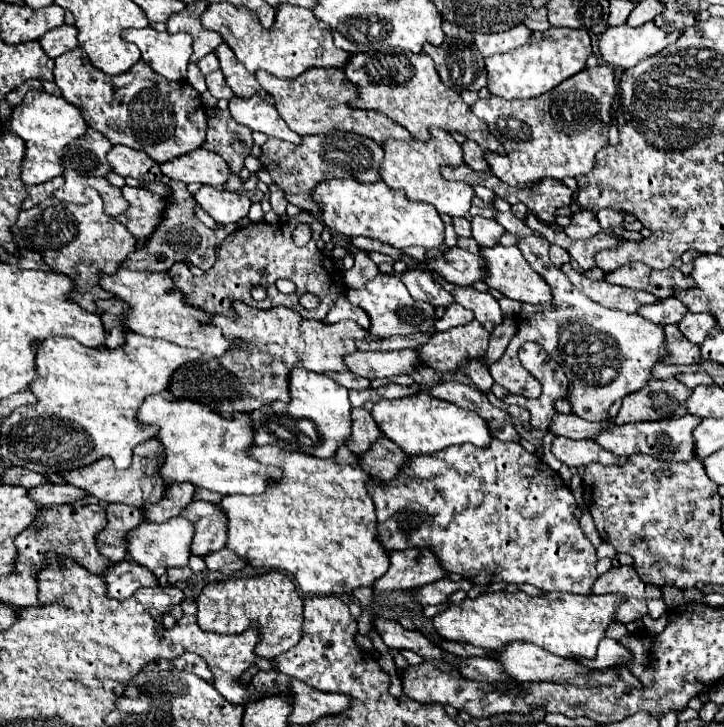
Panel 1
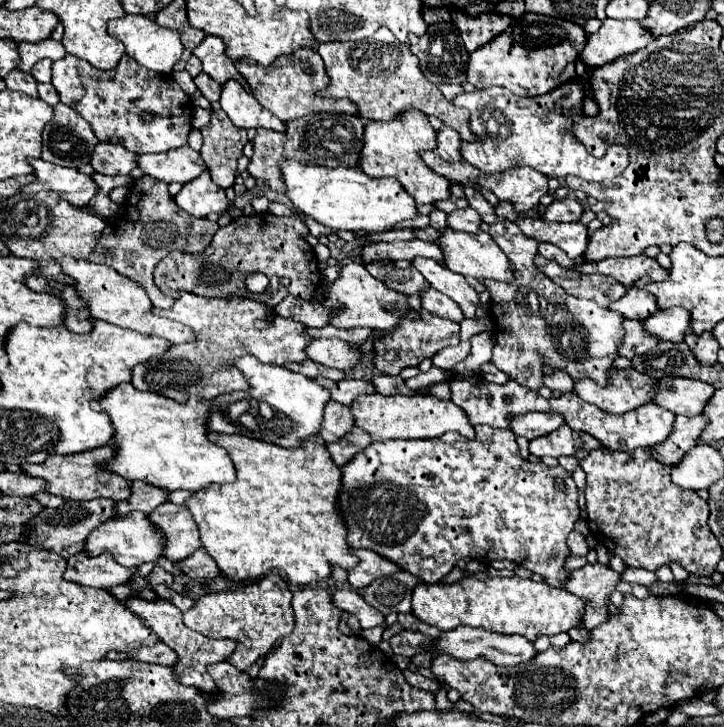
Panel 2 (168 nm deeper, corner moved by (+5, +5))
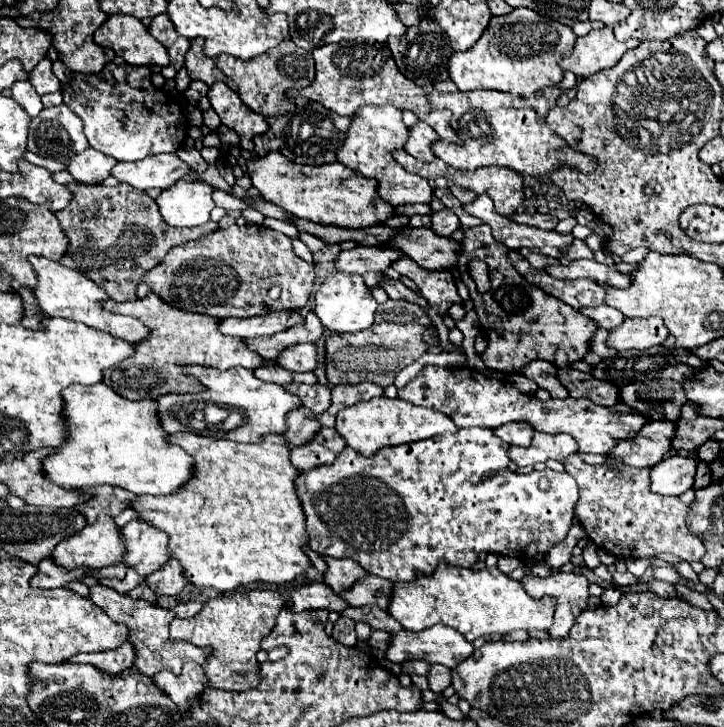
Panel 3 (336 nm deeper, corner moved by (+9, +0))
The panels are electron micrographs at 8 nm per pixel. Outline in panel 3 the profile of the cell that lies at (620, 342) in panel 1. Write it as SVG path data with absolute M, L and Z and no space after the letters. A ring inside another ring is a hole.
M487 224L469 228L461 226L463 240L459 242L461 250L457 252L457 270L463 284L469 288L471 300L475 304L475 312L481 322L481 332L487 338L487 348L481 354L481 360L489 370L499 372L517 372L531 360L549 360L557 368L567 368L567 364L581 360L587 354L589 336L597 330L597 326L585 316L581 316L575 308L553 300L553 296L541 292L541 288L529 284L511 264L505 260L507 248L501 248L493 240ZM471 258L479 258L487 262L491 288L485 294L475 290L475 282L467 274L467 262Z

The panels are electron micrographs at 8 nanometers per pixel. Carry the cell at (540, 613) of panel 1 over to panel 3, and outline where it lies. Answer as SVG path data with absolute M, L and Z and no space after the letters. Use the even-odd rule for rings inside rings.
M439 562L433 574L417 572L413 582L395 582L389 602L389 614L405 630L425 630L433 624L445 624L455 628L465 636L467 642L479 636L507 634L511 630L549 630L553 624L553 600L533 600L521 586L521 582L511 580L499 568L461 568Z

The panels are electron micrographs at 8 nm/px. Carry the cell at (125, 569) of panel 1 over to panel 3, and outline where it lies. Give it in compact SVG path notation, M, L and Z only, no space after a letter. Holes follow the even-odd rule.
M41 560L37 568L39 568L37 574L29 582L33 584L33 588L61 588L67 582L79 580L81 576L87 574L85 568L61 568L51 560Z

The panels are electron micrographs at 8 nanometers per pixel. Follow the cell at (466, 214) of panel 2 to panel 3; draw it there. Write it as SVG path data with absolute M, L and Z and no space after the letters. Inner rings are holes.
M439 210L431 212L431 226L437 236L451 236L459 228L459 220L451 210Z

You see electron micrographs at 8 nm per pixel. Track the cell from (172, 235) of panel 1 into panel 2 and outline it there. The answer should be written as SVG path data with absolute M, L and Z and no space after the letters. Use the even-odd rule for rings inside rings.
M147 175L141 179L135 179L131 187L131 195L129 195L129 207L131 207L129 213L135 213L135 215L125 215L123 219L115 219L113 221L115 235L105 235L105 239L101 241L101 247L97 247L93 255L89 255L89 261L109 265L117 273L129 279L137 279L137 283L141 283L149 291L149 299L153 299L153 305L157 309L167 309L175 301L171 297L165 297L163 293L157 293L157 287L153 283L155 265L171 251L183 251L191 255L203 253L211 245L211 239L215 231L219 229L219 225L209 219L199 219L185 213L173 201L167 187L169 185L165 181L159 181Z

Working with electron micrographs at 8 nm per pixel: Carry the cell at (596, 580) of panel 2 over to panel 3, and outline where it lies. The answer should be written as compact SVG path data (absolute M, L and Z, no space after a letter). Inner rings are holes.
M569 572L537 578L527 574L521 578L521 584L525 592L537 600L543 596L553 596L557 600L553 626L547 630L549 638L563 638L571 630L575 616L587 608L589 580L585 576L575 576Z

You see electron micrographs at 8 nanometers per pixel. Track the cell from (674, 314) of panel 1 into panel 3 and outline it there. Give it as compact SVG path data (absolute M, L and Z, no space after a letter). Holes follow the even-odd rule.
M607 304L597 306L597 308L581 308L579 312L581 312L585 318L593 320L599 328L605 328L605 330L617 328L617 324L621 324L621 320L623 320L621 312L617 312L615 308L609 308Z

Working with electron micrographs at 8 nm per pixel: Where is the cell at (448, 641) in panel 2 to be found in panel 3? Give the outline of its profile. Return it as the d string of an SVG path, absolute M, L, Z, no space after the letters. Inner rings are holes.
M435 624L431 628L425 628L421 632L411 632L411 630L401 630L401 632L391 632L391 640L387 646L387 660L391 662L407 662L407 660L427 660L431 664L443 664L447 668L457 668L465 658L473 654L473 644L467 642L457 630Z

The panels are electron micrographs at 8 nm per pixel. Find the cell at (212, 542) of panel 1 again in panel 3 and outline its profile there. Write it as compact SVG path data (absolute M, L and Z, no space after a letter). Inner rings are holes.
M131 520L125 528L121 528L121 538L125 542L125 556L121 564L133 568L139 576L149 576L169 556L165 556L165 536L153 532L149 524L141 524L139 520Z

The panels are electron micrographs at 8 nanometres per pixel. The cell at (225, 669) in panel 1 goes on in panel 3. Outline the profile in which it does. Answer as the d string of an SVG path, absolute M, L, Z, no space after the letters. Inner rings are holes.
M91 586L89 598L93 604L97 604L113 622L125 624L129 630L129 642L135 648L135 662L133 668L137 668L145 676L153 676L159 670L169 670L173 674L181 672L181 666L185 662L203 662L209 654L209 648L197 648L189 642L181 640L169 640L169 624L173 620L173 610L151 606L145 600L133 600L127 594L119 594L113 588L107 586Z

